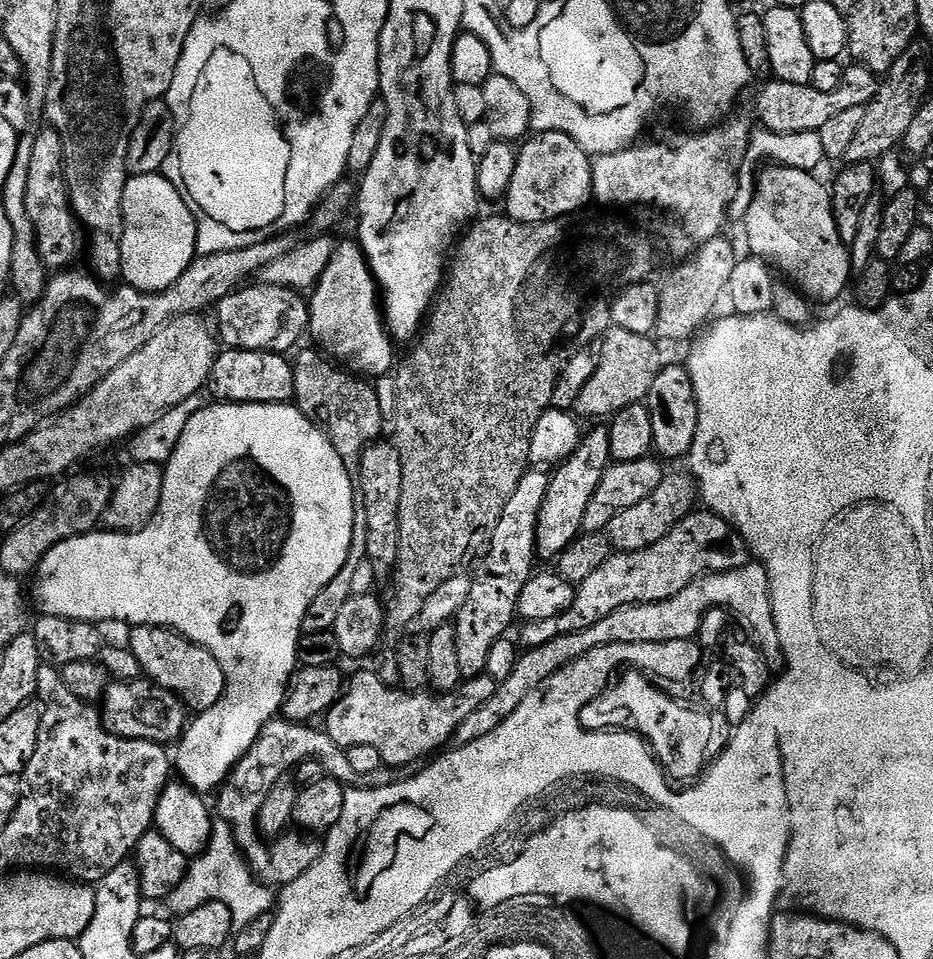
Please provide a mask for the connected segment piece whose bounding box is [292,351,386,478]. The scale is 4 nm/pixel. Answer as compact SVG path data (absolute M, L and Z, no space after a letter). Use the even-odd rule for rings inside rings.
M319 351L299 352L295 353L292 365L296 387L295 407L300 409L307 420L319 425L334 446L338 458L342 458L349 474L353 478L359 477L363 452L381 439L380 431L386 427L376 389L367 379L341 370Z

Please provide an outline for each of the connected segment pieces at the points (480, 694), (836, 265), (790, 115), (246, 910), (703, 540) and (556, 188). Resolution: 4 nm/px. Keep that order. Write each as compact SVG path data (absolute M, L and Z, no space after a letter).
M375 671L360 672L326 713L328 739L335 747L345 750L354 746L374 746L388 766L412 764L427 752L443 749L443 744L447 745L458 730L462 718L474 714L482 702L494 698L497 683L485 674L464 680L452 692L428 696L427 691L410 693L384 684Z
M775 167L759 173L750 210L742 221L748 235L748 248L752 251L749 253L771 262L777 269L780 267L809 301L836 300L847 290L848 279L853 279L854 273L849 245L838 234L832 193L826 184L815 180L812 172Z
M853 63L845 67L844 81L833 92L814 90L811 84L782 82L775 78L765 84L768 85L756 96L756 112L772 134L789 136L795 132L819 132L826 122L830 122L830 118L842 114L842 110L864 108L876 96L878 76L863 64Z
M213 819L212 837L209 840L208 848L205 849L203 855L189 863L186 880L187 888L189 887L187 903L195 906L213 900L230 906L233 929L239 930L250 926L250 922L254 922L254 918L262 918L273 911L271 908L276 896L272 892L275 891L264 881L259 880L248 867L236 844L232 827L224 819Z
M695 510L689 513L660 542L647 546L637 552L619 552L611 556L590 578L586 578L576 589L576 597L570 608L549 619L527 621L518 635L521 649L546 646L562 634L574 634L602 622L606 614L618 610L627 604L649 604L674 598L678 590L686 590L690 582L710 572L725 572L740 568L749 563L750 549L741 538L736 527L729 520L724 520L717 512Z
M536 132L529 135L519 145L514 166L514 178L510 178L508 193L502 198L503 211L508 219L523 224L545 224L547 220L559 220L571 217L587 200L593 199L592 194L592 160L584 148L574 142L572 136L561 132Z

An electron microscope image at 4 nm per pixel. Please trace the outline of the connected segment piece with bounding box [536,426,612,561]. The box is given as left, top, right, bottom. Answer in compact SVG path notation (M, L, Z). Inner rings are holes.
M607 427L592 428L589 432L587 429L572 457L551 473L546 498L538 514L536 531L536 550L541 561L555 561L581 535L586 506L598 490L598 482L602 482L602 474L608 469L611 460L610 434Z

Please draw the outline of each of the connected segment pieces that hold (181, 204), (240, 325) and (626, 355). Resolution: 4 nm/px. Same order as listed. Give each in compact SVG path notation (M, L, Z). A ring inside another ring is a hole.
M157 174L155 176L132 176L124 191L122 210L124 211L124 233L122 234L122 262L120 263L120 274L123 283L129 288L137 288L140 292L161 292L170 286L174 286L174 282L178 282L178 278L182 278L182 274L190 266L190 262L195 260L198 255L196 250L196 219L190 210L190 206L185 202L184 196L180 193L179 187L177 187L173 181L171 184L171 182L164 177L164 174Z
M257 282L253 288L248 287L241 287L215 305L214 328L223 347L281 354L291 353L297 347L295 344L308 332L309 301L305 297L303 300L300 297L303 295L295 288L283 288L263 282Z
M615 326L609 327L599 345L598 370L594 370L594 378L590 378L590 382L586 382L582 394L578 394L575 411L581 417L605 416L605 418L611 418L626 406L634 406L647 401L650 386L654 386L654 378L658 378L661 368L666 364L666 360L660 357L659 346L661 347L652 336L630 334L630 330L622 330Z

